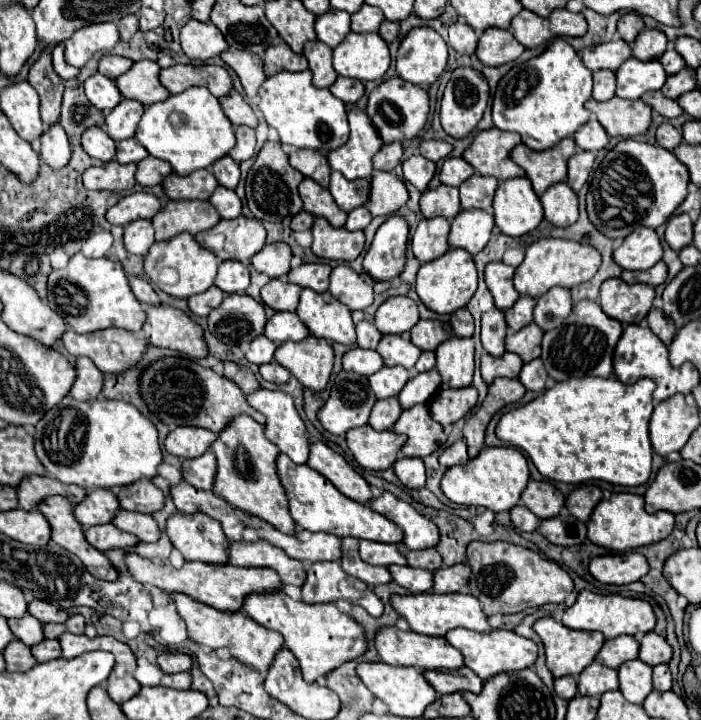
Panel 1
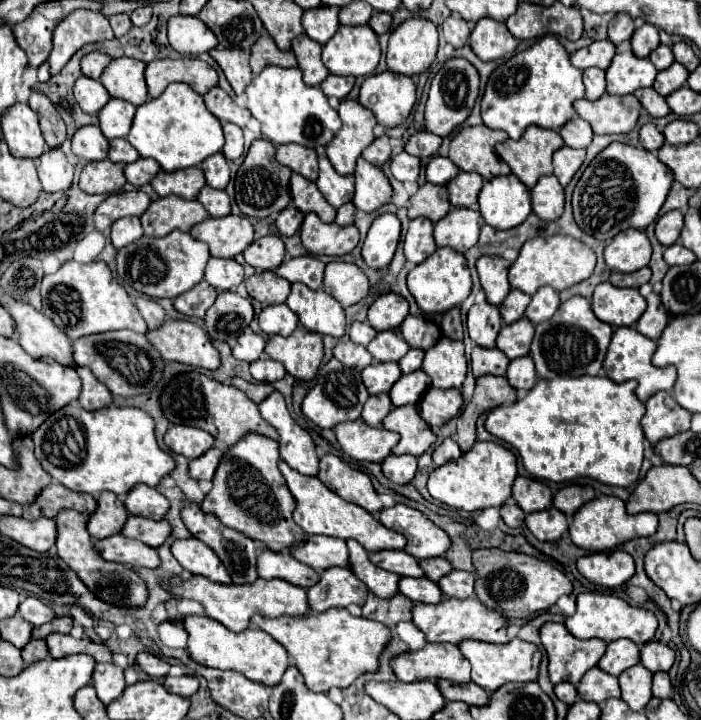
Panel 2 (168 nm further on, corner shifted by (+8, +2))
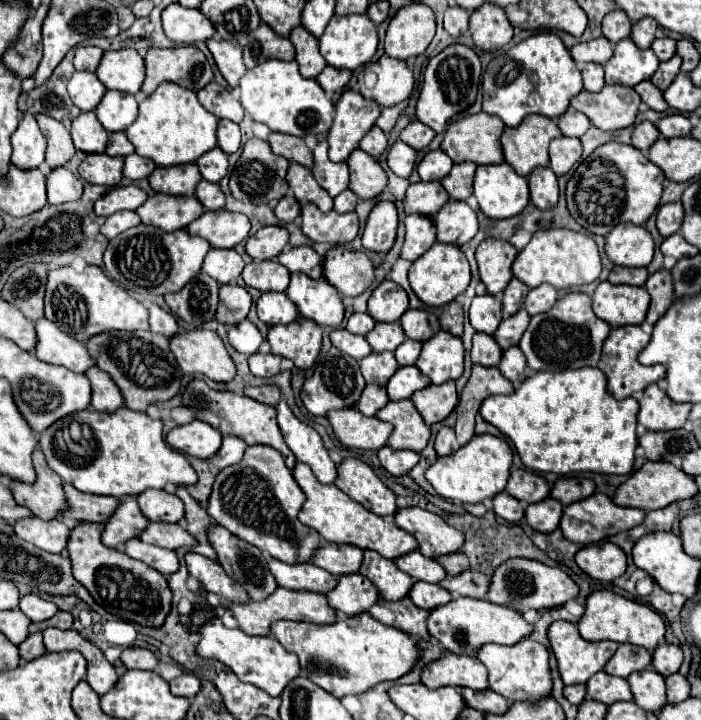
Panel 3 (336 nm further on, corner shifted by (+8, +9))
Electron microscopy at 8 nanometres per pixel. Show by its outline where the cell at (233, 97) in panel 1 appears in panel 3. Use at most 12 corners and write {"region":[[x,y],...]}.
{"region":[[214,80],[198,100],[216,118],[242,122],[242,104]]}

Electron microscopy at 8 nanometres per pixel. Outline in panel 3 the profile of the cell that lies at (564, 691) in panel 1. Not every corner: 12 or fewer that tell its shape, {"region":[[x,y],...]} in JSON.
{"region":[[586,684],[564,686],[564,696],[580,704],[586,696]]}

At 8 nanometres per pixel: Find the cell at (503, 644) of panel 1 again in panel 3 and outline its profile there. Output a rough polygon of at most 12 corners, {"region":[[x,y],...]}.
{"region":[[480,646],[490,690],[534,702],[552,690],[546,646]]}

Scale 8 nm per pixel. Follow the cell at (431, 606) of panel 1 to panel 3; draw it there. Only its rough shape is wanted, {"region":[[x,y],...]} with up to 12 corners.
{"region":[[454,598],[428,614],[444,650],[516,644],[532,632],[516,610]]}

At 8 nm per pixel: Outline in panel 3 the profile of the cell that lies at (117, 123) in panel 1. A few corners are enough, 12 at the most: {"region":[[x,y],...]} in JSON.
{"region":[[108,90],[94,110],[106,132],[138,116],[132,94]]}

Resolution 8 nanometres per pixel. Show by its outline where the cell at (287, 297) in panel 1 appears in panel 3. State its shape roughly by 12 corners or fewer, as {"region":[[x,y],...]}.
{"region":[[278,260],[248,264],[242,280],[260,292],[284,292],[290,272]]}

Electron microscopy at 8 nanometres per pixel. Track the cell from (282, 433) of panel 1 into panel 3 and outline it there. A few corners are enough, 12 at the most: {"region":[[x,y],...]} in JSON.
{"region":[[284,398],[276,418],[296,460],[332,484],[336,464],[320,434],[292,414]]}

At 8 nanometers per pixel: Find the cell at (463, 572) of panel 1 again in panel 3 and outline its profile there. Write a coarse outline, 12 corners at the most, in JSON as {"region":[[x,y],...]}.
{"region":[[474,570],[440,586],[456,596],[484,598],[490,578]]}

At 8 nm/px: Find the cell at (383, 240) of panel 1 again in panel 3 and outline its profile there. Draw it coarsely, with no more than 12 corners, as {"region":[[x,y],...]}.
{"region":[[378,202],[366,220],[362,246],[390,252],[398,228],[396,206]]}

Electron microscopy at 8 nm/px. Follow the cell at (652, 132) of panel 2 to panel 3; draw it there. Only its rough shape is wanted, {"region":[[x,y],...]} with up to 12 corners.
{"region":[[652,122],[636,124],[632,146],[646,152],[660,136]]}

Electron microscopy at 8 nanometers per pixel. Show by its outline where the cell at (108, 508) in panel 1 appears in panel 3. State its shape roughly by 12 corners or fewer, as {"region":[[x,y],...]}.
{"region":[[136,498],[120,500],[104,522],[102,542],[118,548],[148,524]]}

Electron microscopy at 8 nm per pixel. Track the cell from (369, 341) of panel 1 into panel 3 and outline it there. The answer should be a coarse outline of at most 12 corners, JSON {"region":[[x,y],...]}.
{"region":[[352,314],[346,328],[366,336],[376,320],[370,314]]}

